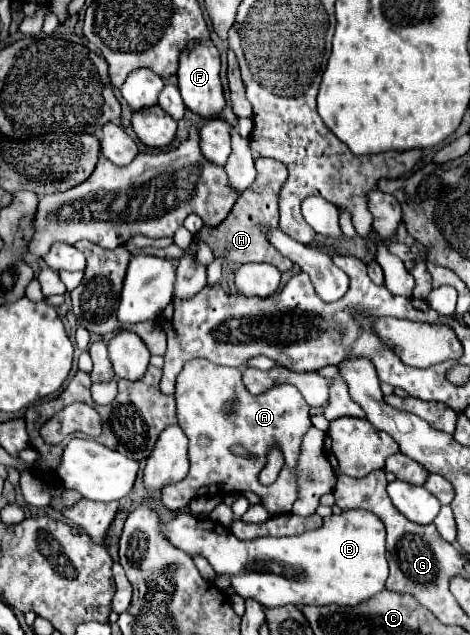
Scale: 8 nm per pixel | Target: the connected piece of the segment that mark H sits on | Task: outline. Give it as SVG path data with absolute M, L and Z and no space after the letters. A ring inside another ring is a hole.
M276 161L274 169L258 169L262 175L256 177L256 181L252 183L250 191L244 191L244 195L238 197L238 201L234 203L228 219L224 219L224 223L220 223L220 227L204 227L198 235L194 235L190 251L196 253L198 249L198 241L210 245L214 257L222 257L224 261L232 261L232 263L270 263L274 267L278 267L280 271L288 271L292 267L292 261L288 257L284 257L268 239L266 239L266 229L278 229L278 193L284 187L284 181L288 179L288 169L284 163Z

